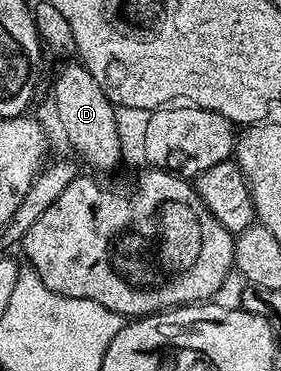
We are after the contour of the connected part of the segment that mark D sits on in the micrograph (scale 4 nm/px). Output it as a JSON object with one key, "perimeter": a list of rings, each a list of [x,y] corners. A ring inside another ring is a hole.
{"perimeter":[[[82,63],[74,64],[65,66],[55,81],[55,113],[59,116],[59,125],[63,128],[68,143],[75,148],[74,156],[80,162],[83,160],[91,169],[115,169],[123,157],[123,145],[119,142],[119,125],[115,122],[116,106],[112,105],[103,86],[97,83],[97,79],[93,79],[93,75],[89,75],[85,66]]]}

